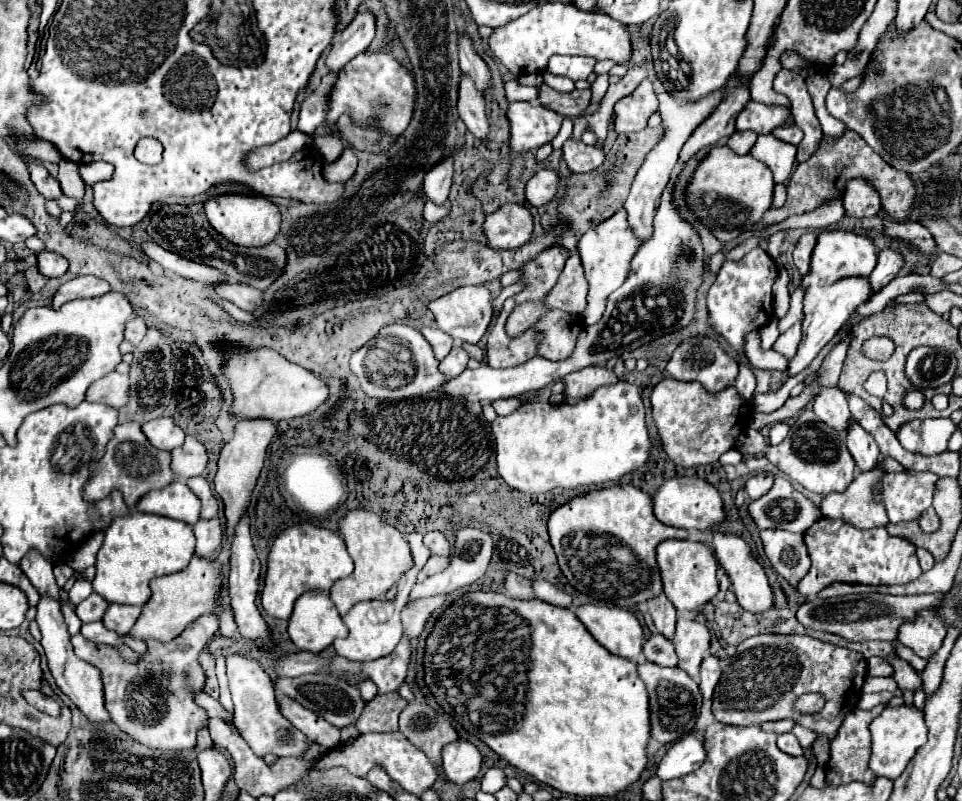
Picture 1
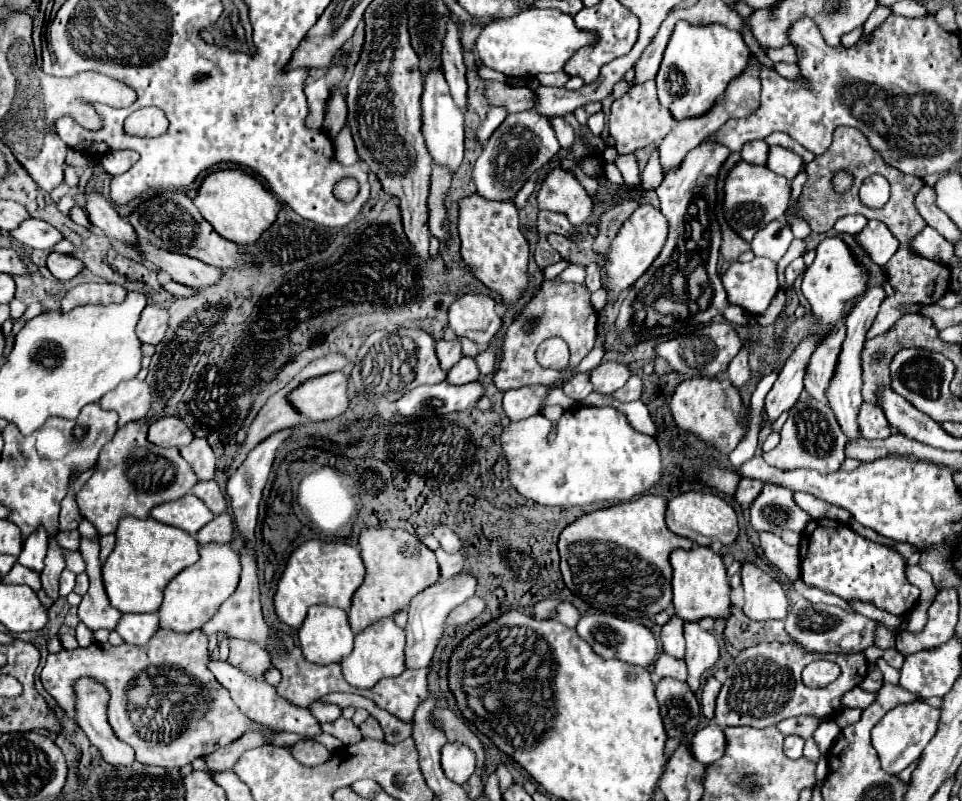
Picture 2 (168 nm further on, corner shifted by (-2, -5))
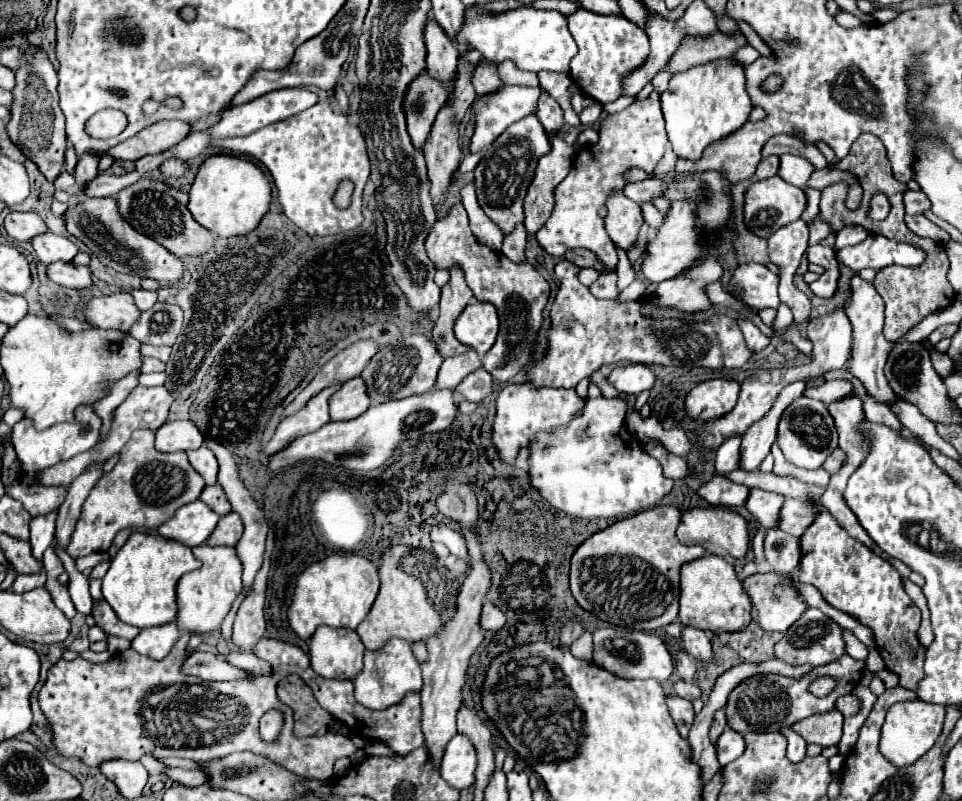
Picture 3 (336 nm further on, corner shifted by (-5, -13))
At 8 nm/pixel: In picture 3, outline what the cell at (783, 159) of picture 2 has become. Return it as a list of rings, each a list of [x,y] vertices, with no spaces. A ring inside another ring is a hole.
[[[782,155],[780,157],[780,171],[778,171],[778,175],[784,181],[788,181],[788,183],[800,187],[800,189],[806,185],[806,181],[810,179],[812,171],[814,171],[814,167],[800,155]]]

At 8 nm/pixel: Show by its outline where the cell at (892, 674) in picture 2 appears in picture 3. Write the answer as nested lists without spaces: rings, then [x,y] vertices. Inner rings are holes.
[[[870,649],[870,655],[868,655],[868,659],[866,659],[866,669],[872,671],[872,673],[878,673],[878,671],[884,669],[882,657],[880,657],[880,653],[878,653],[876,649]]]

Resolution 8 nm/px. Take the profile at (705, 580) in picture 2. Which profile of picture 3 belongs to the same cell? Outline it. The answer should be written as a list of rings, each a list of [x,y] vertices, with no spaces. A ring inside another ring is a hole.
[[[706,555],[694,559],[680,569],[680,621],[684,625],[722,633],[722,631],[740,631],[750,623],[750,597],[744,593],[740,579],[732,563],[718,555]]]

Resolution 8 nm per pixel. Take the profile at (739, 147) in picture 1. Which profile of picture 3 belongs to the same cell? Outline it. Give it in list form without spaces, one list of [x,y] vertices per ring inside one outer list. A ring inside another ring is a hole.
[[[770,155],[770,157],[764,157],[758,167],[756,167],[756,173],[754,173],[754,179],[768,179],[768,177],[774,177],[778,173],[778,157],[776,155]]]

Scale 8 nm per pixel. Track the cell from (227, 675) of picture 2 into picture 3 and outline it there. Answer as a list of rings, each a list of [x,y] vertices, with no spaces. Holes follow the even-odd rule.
[[[194,651],[194,655],[188,657],[188,661],[184,663],[184,673],[196,675],[206,681],[240,681],[248,677],[248,673],[230,665],[226,659],[200,651]]]

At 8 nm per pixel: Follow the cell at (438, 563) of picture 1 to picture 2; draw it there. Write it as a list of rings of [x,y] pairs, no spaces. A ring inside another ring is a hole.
[[[437,549],[435,553],[437,553],[437,557],[439,557],[439,565],[441,565],[443,577],[447,577],[449,573],[451,573],[451,575],[453,575],[453,573],[459,573],[459,571],[463,569],[463,555],[461,555],[461,553],[449,555],[449,553],[445,553],[443,549]]]

